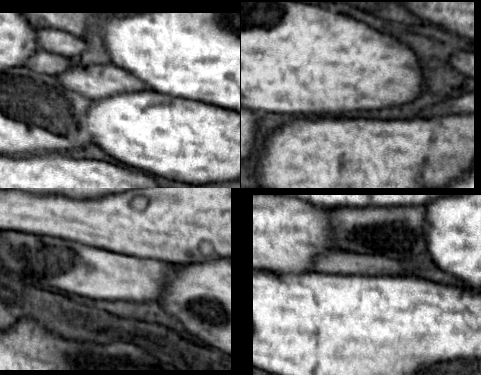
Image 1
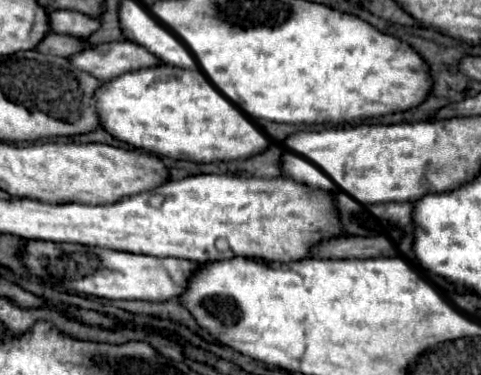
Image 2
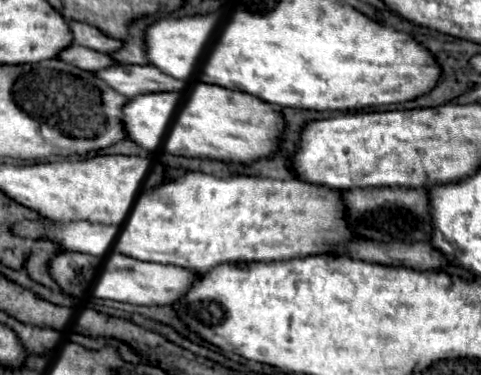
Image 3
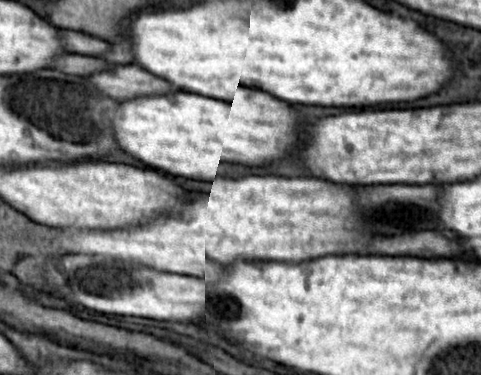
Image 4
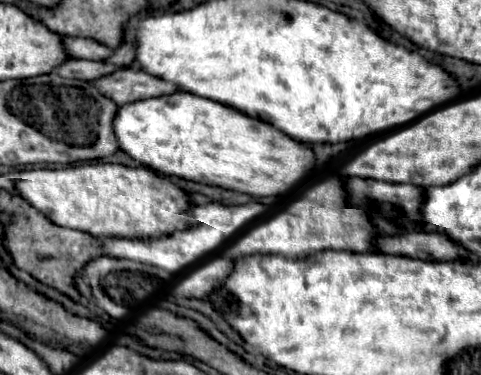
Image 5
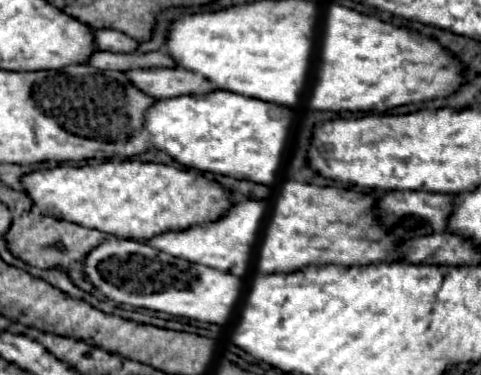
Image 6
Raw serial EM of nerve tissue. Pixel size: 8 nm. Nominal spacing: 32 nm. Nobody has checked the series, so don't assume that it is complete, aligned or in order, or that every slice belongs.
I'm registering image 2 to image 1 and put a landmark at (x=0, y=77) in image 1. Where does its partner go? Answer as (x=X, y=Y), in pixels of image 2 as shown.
(x=5, y=60)

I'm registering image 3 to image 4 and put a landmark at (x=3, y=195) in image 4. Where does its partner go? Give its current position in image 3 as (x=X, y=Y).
(x=14, y=193)

